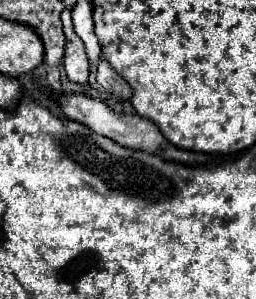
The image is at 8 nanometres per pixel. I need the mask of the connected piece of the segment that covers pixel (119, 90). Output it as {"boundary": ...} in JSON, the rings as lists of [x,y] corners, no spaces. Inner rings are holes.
{"boundary":[[[103,54],[99,56],[97,82],[99,82],[105,90],[113,92],[115,96],[119,96],[119,98],[123,98],[123,100],[129,100],[129,98],[131,98],[131,86],[111,68],[111,64],[107,62],[107,58],[105,58]]]}

